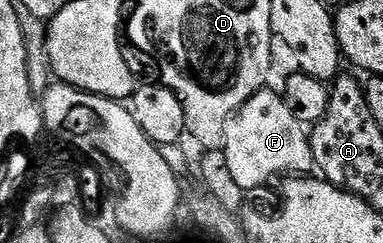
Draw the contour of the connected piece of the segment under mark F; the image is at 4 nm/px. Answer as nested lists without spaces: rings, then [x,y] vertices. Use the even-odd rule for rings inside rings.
[[[261,87],[251,100],[242,105],[228,118],[224,126],[223,136],[220,141],[224,151],[227,168],[243,192],[249,192],[266,183],[270,178],[282,174],[308,174],[313,171],[315,162],[313,152],[309,146],[308,134],[305,127],[294,116],[292,110],[279,91],[272,91],[270,87]]]

